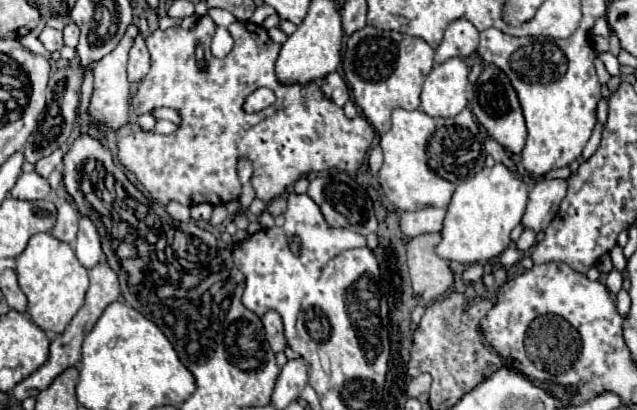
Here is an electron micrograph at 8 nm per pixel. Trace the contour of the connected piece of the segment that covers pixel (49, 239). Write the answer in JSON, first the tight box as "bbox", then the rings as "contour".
{"bbox":[17,232,89,334],"contour":[[[49,232],[31,236],[27,248],[17,258],[17,278],[19,286],[29,300],[29,316],[41,328],[61,334],[71,318],[81,308],[85,292],[89,288],[87,268],[79,264],[73,248],[67,242],[53,238]]]}

